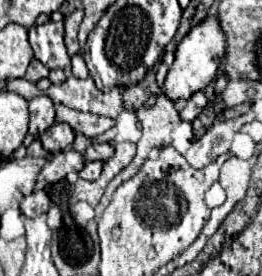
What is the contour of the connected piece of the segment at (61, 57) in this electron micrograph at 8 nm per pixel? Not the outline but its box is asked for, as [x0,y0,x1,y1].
[29,22,71,72]

